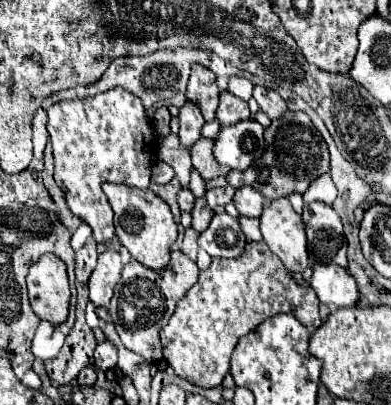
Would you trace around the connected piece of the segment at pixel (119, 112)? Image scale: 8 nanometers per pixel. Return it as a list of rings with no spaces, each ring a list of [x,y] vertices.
[[[115,87],[111,91],[99,93],[95,97],[85,99],[71,99],[71,101],[59,101],[47,109],[47,131],[53,143],[53,157],[55,157],[55,183],[65,193],[67,207],[83,219],[91,229],[93,237],[101,241],[109,241],[113,233],[113,219],[111,219],[111,205],[107,197],[103,195],[101,183],[125,183],[131,187],[147,189],[151,185],[151,169],[157,159],[157,135],[153,133],[151,121],[145,113],[145,107],[141,99],[131,95],[123,87]]]

